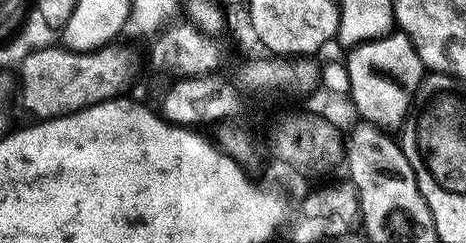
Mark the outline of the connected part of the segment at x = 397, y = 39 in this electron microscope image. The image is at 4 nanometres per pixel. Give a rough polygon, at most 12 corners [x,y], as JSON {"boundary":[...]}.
{"boundary":[[403,32],[346,56],[359,117],[399,127],[426,73]]}

